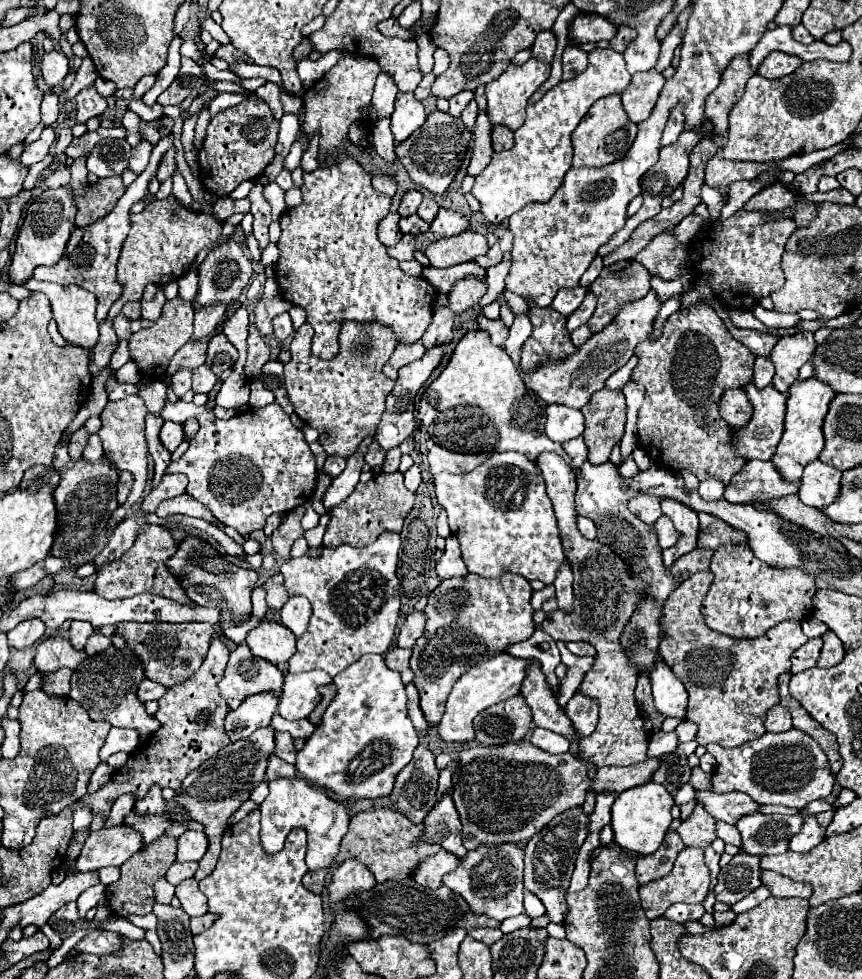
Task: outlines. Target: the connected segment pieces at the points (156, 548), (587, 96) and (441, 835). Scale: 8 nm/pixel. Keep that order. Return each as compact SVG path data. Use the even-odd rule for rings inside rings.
M150 523L144 525L142 529L138 529L134 545L126 553L122 553L122 557L118 557L114 561L106 561L96 571L94 591L104 599L122 599L122 597L130 597L130 595L148 591L148 593L154 593L154 595L168 597L176 603L188 603L190 607L198 607L186 595L186 589L180 583L180 577L170 573L170 569L166 567L166 561L170 559L170 553L174 553L176 549L178 549L178 541L172 537L172 533L166 527L150 525Z
M594 49L588 53L588 67L580 75L576 75L574 79L568 79L568 81L560 81L540 101L536 101L534 105L528 105L524 125L514 131L514 147L508 151L494 153L490 165L480 175L476 175L476 181L474 181L474 187L470 193L480 201L482 215L492 225L500 225L502 219L520 211L520 207L524 207L526 203L548 201L556 193L566 171L572 165L570 135L576 129L576 125L580 123L580 119L588 113L588 109L592 107L594 101L608 97L608 95L620 95L628 87L628 83L630 83L630 73L626 71L622 53L616 53L612 49Z
M450 791L444 793L442 799L426 815L424 835L420 835L420 839L424 843L436 843L460 859L466 857L466 849L462 847L462 823Z

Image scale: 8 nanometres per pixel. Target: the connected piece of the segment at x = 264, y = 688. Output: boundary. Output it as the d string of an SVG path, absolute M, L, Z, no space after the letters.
M242 645L230 653L230 661L220 681L220 695L226 699L230 709L236 709L246 697L256 693L282 695L284 673L266 659L252 655L252 651Z

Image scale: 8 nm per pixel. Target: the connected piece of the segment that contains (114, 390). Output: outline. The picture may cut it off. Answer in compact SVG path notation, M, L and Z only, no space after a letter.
M112 375L112 379L108 381L108 397L110 399L122 399L122 397L126 397L126 395L134 395L136 393L136 385L128 385L128 383L116 383L114 381L114 375Z

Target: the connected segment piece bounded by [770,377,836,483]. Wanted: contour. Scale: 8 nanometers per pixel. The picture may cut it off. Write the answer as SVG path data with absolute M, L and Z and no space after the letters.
M806 379L806 381L796 381L790 391L788 391L788 401L786 401L786 419L784 419L784 435L776 447L776 453L772 455L772 463L782 475L784 481L796 483L802 475L804 463L816 459L822 451L824 445L824 435L822 435L822 419L828 411L828 403L832 401L832 395L836 395L826 383L820 383L818 379Z

